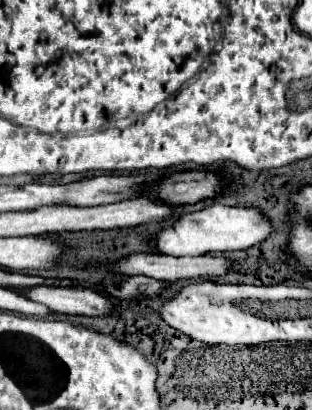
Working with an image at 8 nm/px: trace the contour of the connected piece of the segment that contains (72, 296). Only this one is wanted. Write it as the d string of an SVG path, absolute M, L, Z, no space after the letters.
M37 286L33 290L23 290L23 296L49 306L57 314L77 314L77 316L109 316L115 306L105 296L89 288L51 288Z

